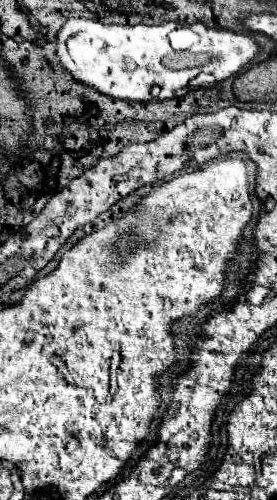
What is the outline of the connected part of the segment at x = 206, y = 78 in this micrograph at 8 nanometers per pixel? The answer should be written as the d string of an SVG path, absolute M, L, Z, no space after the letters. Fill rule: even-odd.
M70 18L66 24L58 30L56 36L56 58L62 64L66 72L72 74L76 82L82 82L110 98L120 100L136 100L136 102L150 102L150 86L158 84L160 96L158 100L182 96L186 92L186 86L200 88L200 86L212 86L216 82L222 82L230 78L232 74L240 72L260 50L258 44L244 34L236 34L224 28L208 28L204 24L183 25L178 22L162 22L156 26L136 24L136 26L122 26L122 24L102 24L98 20L90 18Z

